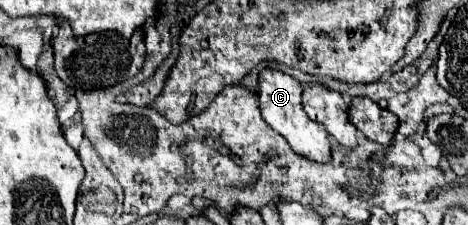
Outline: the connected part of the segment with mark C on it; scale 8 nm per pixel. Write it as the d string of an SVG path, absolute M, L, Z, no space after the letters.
M269 68L259 74L259 108L261 108L263 120L289 142L295 154L313 162L329 162L331 158L329 134L325 126L321 126L319 122L311 120L305 114L301 104L301 92L303 92L303 86L289 74L283 74L279 70L269 70Z

